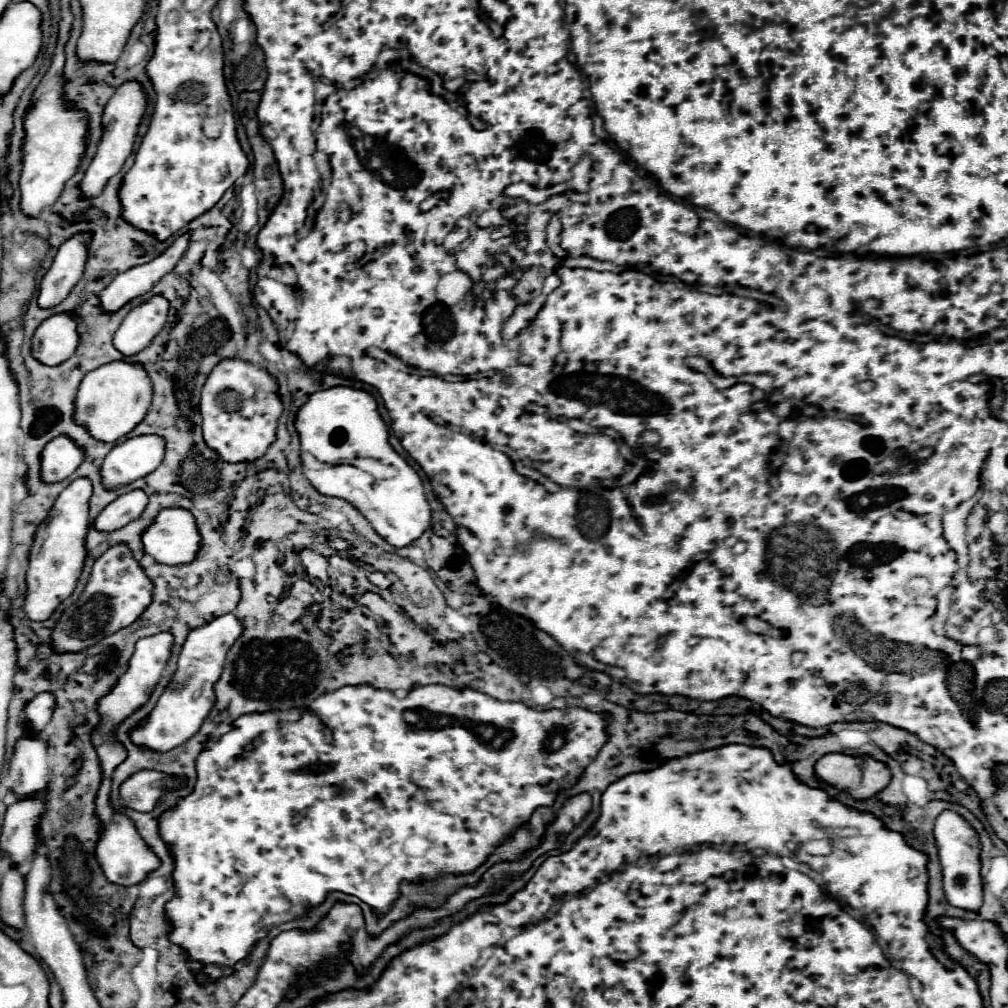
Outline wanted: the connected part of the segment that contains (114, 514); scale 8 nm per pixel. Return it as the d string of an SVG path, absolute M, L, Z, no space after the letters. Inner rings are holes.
M139 489L129 491L119 499L115 499L113 503L109 503L103 509L103 513L99 513L93 527L97 531L117 531L125 527L129 521L137 519L145 507L147 507L147 495Z

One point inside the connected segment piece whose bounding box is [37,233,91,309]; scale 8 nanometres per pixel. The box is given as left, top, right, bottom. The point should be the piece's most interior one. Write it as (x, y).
(68, 265)

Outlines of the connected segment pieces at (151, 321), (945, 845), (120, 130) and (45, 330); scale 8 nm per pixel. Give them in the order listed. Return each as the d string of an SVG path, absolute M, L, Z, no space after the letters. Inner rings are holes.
M153 297L131 309L117 333L113 335L113 347L125 357L137 355L165 327L167 313L169 303L163 297Z
M943 811L935 819L933 837L939 851L939 861L943 867L943 889L945 897L953 907L965 911L979 911L983 903L983 885L981 885L981 861L979 861L979 835L969 827L969 823L953 811Z
M129 81L129 83L123 83L115 95L109 99L109 103L105 105L103 109L103 117L101 117L101 123L103 123L103 137L97 145L97 151L95 151L95 157L89 165L89 169L85 171L85 177L81 179L79 183L79 191L81 191L81 197L85 199L91 199L91 197L97 197L105 183L117 175L125 163L125 159L133 153L133 143L135 143L135 135L137 135L137 127L139 127L139 121L141 121L141 115L145 111L145 105L147 105L147 99L145 99L145 93L141 89L141 85L137 81Z
M61 313L45 319L31 341L31 355L49 367L61 365L77 349L77 329L71 315Z

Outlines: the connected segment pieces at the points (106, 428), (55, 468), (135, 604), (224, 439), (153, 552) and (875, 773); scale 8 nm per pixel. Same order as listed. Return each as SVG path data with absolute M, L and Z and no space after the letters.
M113 361L107 365L101 365L93 371L89 371L75 397L75 411L73 421L87 429L91 437L103 443L115 443L117 439L125 437L133 431L137 423L143 421L149 405L151 405L151 381L141 365L125 363L125 361Z
M57 437L49 441L41 453L41 481L43 483L59 483L65 481L69 475L83 461L83 449L79 449L69 437Z
M115 545L107 549L95 561L89 581L83 593L79 595L77 603L65 609L59 621L55 623L51 635L53 651L57 651L59 655L79 653L85 651L85 647L93 647L93 643L99 643L105 635L113 635L113 631L129 627L141 617L141 613L151 603L151 589L153 585L149 577L143 573L143 569L131 557L131 551L125 545Z
M223 359L209 373L201 389L199 411L203 417L201 427L205 443L217 451L223 461L239 463L255 461L265 455L275 441L283 403L277 393L277 381L265 369L241 359Z
M161 509L141 533L143 553L161 565L183 565L195 559L199 549L195 519L185 509Z
M829 753L815 763L815 777L849 793L857 801L865 801L889 785L891 773L883 763L871 757Z

